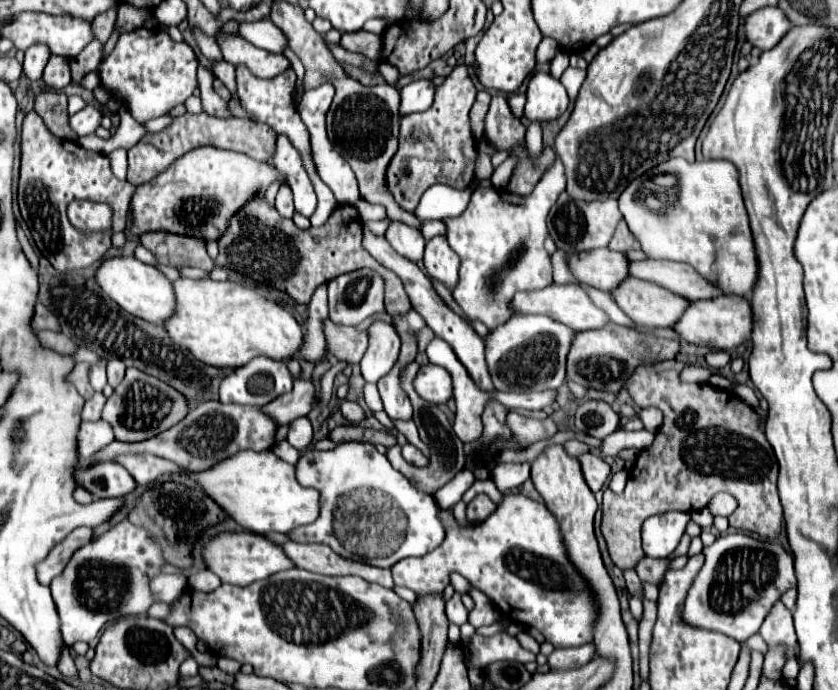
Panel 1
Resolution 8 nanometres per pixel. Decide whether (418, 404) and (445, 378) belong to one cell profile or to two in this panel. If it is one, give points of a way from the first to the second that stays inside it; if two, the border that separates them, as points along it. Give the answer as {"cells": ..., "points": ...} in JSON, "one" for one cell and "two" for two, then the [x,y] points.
{"cells":"two","points":[[420,366],[418,375],[415,375],[414,382],[412,382],[416,394],[429,403],[443,407]]}

